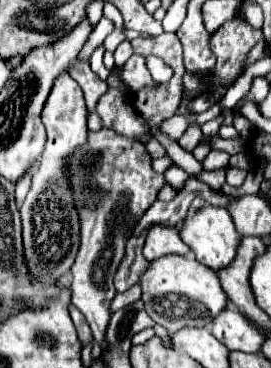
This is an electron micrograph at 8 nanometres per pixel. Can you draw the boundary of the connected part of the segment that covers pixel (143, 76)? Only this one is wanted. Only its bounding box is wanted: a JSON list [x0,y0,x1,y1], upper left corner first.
[113,55,157,93]

